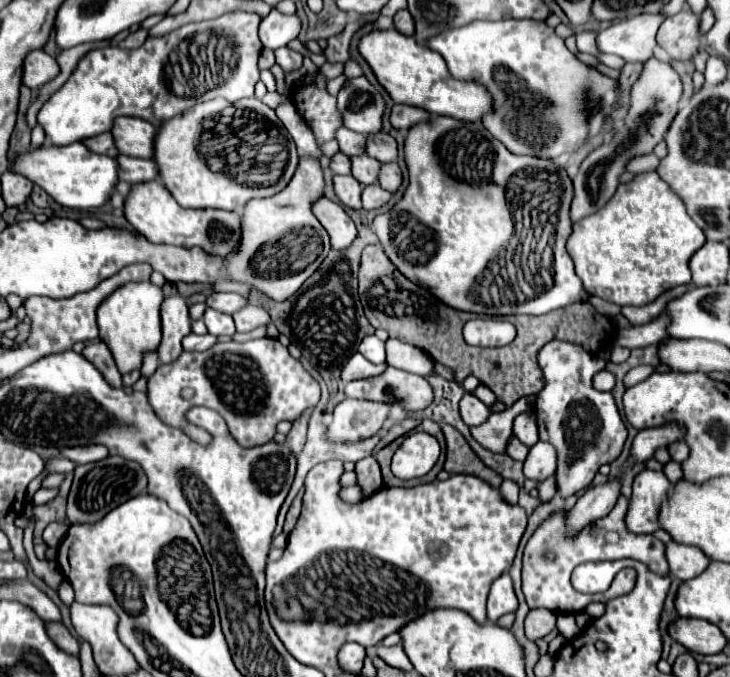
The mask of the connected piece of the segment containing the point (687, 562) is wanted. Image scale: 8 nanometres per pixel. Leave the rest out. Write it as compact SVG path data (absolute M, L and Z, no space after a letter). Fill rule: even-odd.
M667 542L665 554L671 574L677 576L679 580L691 580L709 566L709 558L697 546Z

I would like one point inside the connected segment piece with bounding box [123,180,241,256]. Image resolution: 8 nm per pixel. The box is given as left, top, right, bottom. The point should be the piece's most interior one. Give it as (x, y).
(149, 208)

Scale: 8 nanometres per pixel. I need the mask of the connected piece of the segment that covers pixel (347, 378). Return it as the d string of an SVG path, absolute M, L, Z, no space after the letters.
M355 352L347 360L347 364L343 366L341 378L343 378L343 382L351 382L351 380L359 380L359 378L369 378L369 376L381 374L383 368L387 368L387 364L373 364L365 356L361 356L359 352Z

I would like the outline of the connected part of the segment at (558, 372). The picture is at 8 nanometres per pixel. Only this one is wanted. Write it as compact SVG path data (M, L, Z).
M551 340L539 352L539 366L545 376L545 388L537 394L535 402L539 440L555 446L557 492L563 498L569 498L589 488L599 468L611 464L621 454L627 430L611 392L599 392L591 386L593 376L605 368L605 360L575 342Z

